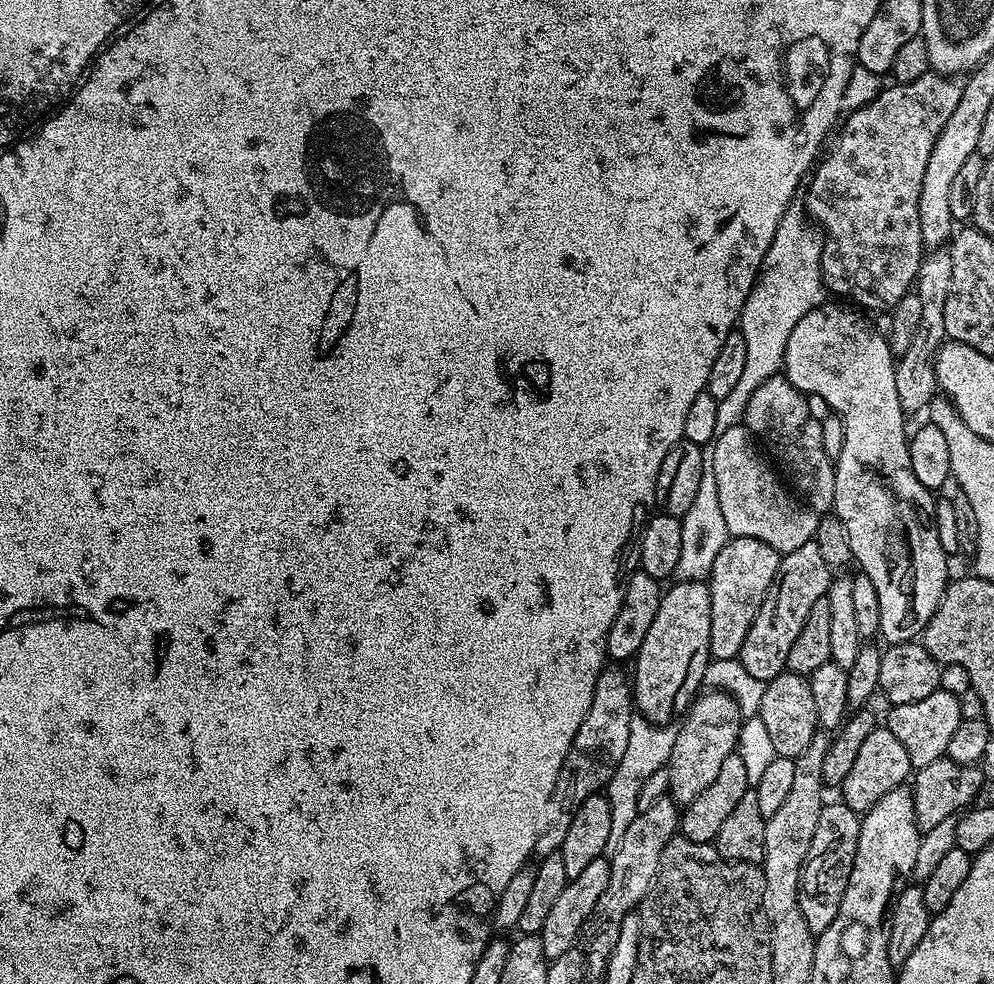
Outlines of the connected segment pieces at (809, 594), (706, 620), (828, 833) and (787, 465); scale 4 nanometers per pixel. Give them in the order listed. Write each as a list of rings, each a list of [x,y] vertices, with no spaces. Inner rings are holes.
[[[815,539],[798,546],[798,550],[781,555],[774,582],[770,582],[770,590],[750,626],[750,634],[746,634],[746,642],[742,642],[738,657],[740,664],[746,666],[752,677],[767,682],[785,671],[790,646],[794,646],[794,638],[802,634],[802,622],[806,622],[806,614],[810,614],[818,598],[828,595],[828,587],[833,579],[833,569],[826,566]]]
[[[682,580],[673,583],[673,588],[663,593],[658,606],[658,615],[650,625],[646,639],[638,654],[634,657],[634,704],[639,715],[647,718],[651,724],[665,726],[673,723],[672,719],[683,717],[691,703],[696,699],[704,684],[704,671],[710,662],[710,594],[707,583],[703,580]]]
[[[843,802],[825,803],[818,814],[818,826],[814,826],[814,842],[810,842],[808,859],[800,876],[798,906],[802,906],[802,918],[814,934],[822,933],[834,918],[838,918],[838,906],[842,906],[842,894],[846,894],[846,882],[850,882],[850,870],[854,866],[854,854],[858,850],[861,813],[855,812]]]
[[[782,374],[766,378],[766,382],[750,394],[742,423],[752,431],[779,475],[799,493],[803,503],[817,514],[828,514],[835,509],[836,465],[822,447],[822,426],[807,410],[805,393],[793,388]]]

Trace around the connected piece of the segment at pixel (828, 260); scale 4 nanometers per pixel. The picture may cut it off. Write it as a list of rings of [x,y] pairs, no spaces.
[[[930,70],[926,74],[922,74],[922,78],[914,78],[914,82],[893,83],[891,87],[885,87],[868,104],[862,105],[861,108],[853,108],[847,113],[848,121],[846,121],[846,116],[843,121],[844,129],[842,129],[843,124],[839,129],[841,132],[840,137],[836,140],[836,145],[832,149],[829,147],[823,153],[819,163],[811,169],[810,179],[807,181],[807,184],[809,183],[808,193],[805,194],[804,201],[802,201],[807,215],[815,221],[822,233],[824,249],[820,254],[820,274],[824,277],[825,289],[829,293],[837,292],[840,296],[849,296],[853,300],[849,300],[853,305],[859,306],[861,309],[873,308],[873,313],[876,314],[887,313],[903,296],[909,295],[910,289],[915,285],[920,262],[926,255],[918,226],[918,194],[922,194],[922,178],[926,174],[926,162],[930,162],[930,150],[934,150],[934,142],[938,142],[938,134],[942,134],[942,126],[946,126],[946,121],[950,119],[950,114],[954,114],[954,109],[962,98],[964,80]]]

